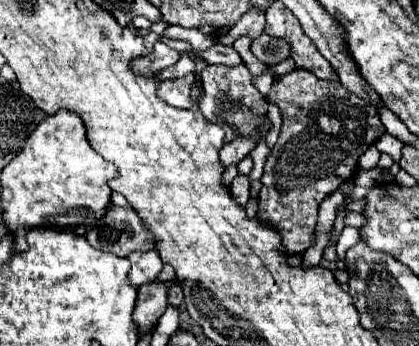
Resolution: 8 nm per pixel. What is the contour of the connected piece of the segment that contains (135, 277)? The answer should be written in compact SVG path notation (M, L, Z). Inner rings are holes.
M146 251L146 253L130 253L128 255L130 263L132 263L132 269L130 269L130 283L134 287L140 287L144 283L150 283L150 281L156 281L158 273L162 271L162 259L158 257L158 253L152 251Z

